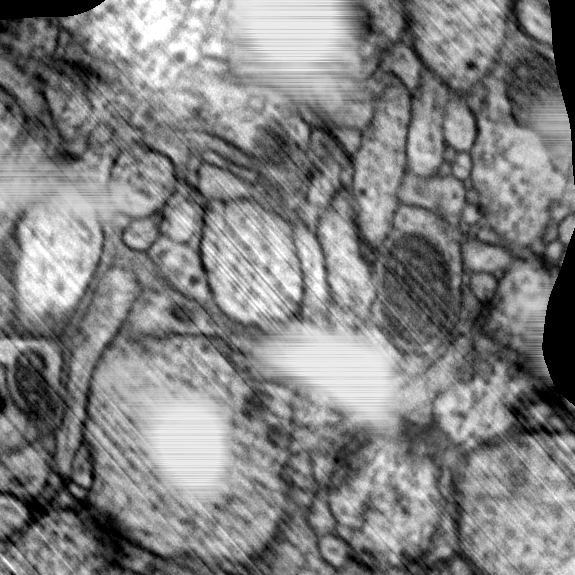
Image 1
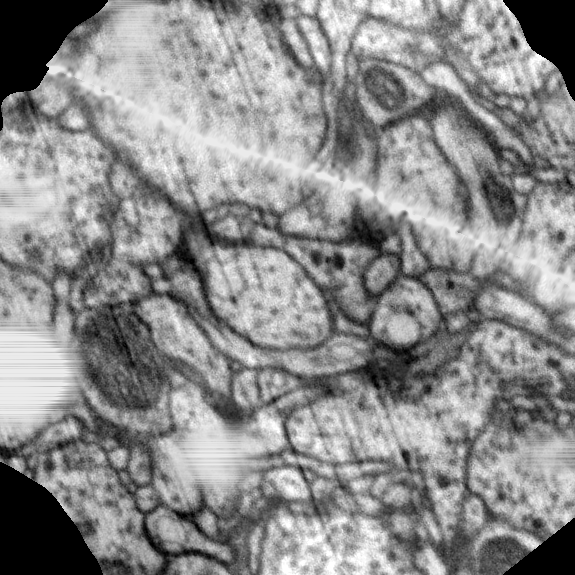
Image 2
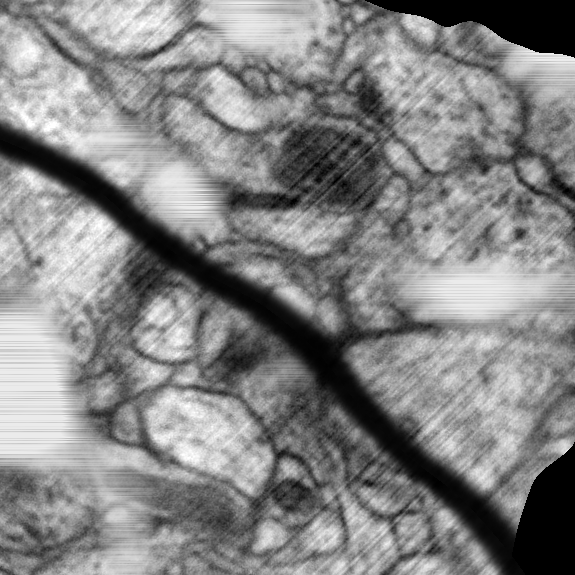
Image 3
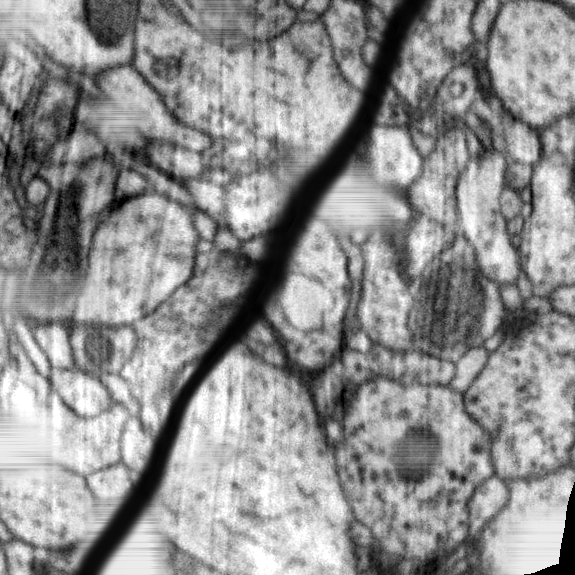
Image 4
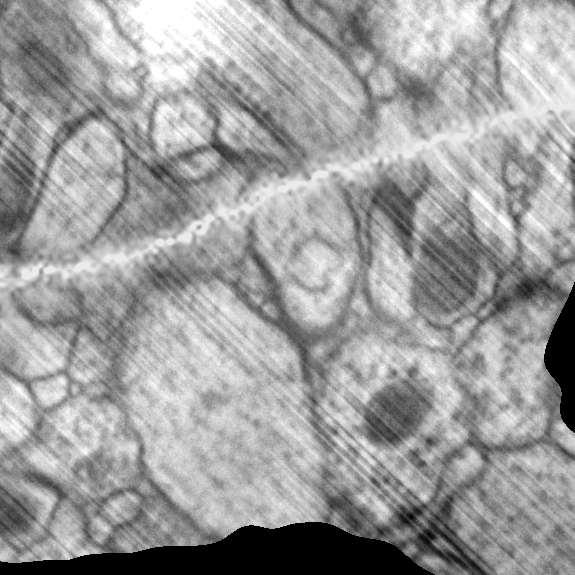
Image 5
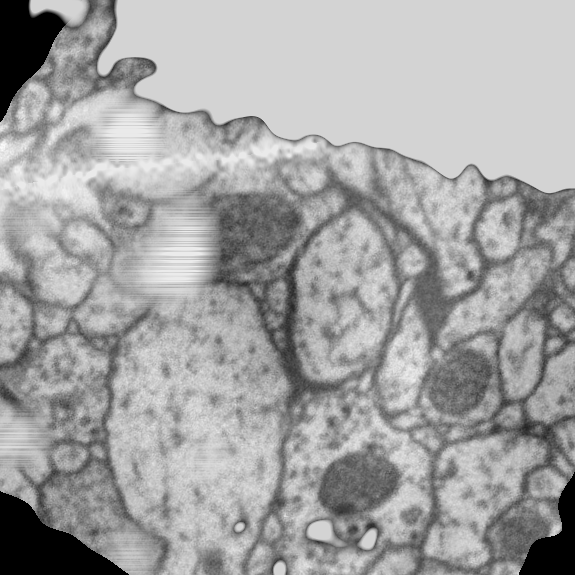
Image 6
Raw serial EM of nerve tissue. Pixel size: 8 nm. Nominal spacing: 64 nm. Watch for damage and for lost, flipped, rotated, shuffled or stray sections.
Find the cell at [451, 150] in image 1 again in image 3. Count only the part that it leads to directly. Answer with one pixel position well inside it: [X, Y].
[198, 45]

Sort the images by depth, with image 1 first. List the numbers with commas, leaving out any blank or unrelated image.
1, 2, 3, 4, 5, 6

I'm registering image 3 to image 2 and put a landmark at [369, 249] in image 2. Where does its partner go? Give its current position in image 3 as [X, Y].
[233, 354]

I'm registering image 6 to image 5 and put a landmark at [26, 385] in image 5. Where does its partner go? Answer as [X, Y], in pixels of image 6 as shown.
[30, 304]

